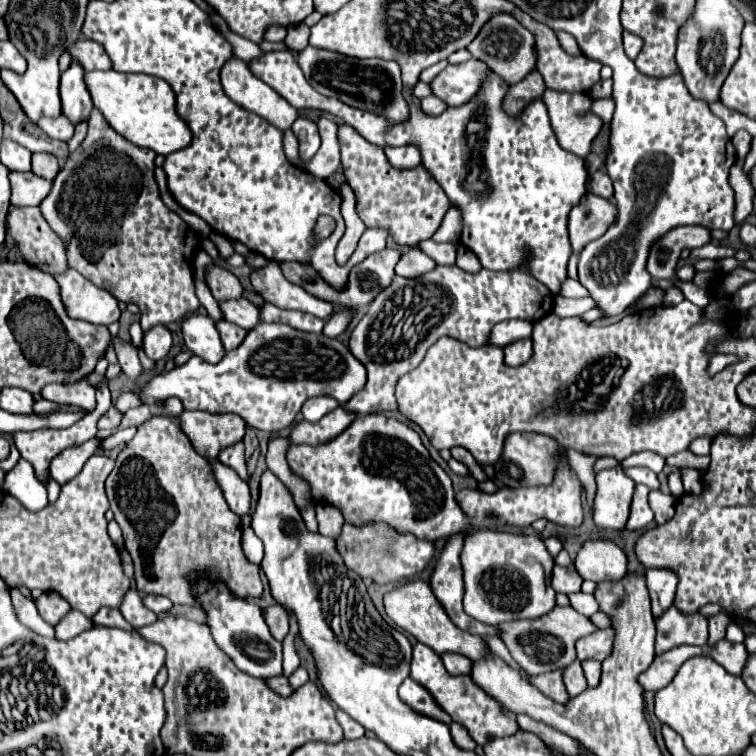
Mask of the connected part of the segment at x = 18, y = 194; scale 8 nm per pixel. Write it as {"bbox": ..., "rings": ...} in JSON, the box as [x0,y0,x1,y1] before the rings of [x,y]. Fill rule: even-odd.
{"bbox":[8,172,52,206],"rings":[[[10,172],[8,180],[12,188],[12,206],[40,206],[52,188],[52,182],[34,172]]]}

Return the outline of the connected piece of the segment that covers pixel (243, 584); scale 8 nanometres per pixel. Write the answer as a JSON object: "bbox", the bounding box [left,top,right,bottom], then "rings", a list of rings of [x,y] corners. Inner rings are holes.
{"bbox":[106,416,262,606],"rings":[[[154,416],[138,426],[136,436],[116,458],[116,468],[106,480],[106,494],[110,500],[110,510],[122,528],[126,550],[134,560],[134,582],[140,592],[166,596],[174,604],[196,606],[192,586],[188,586],[186,578],[190,574],[198,574],[208,576],[210,580],[222,580],[236,596],[244,600],[252,600],[262,594],[260,568],[246,560],[240,546],[240,518],[228,508],[224,494],[212,476],[212,466],[192,450],[188,436],[174,420]]]}

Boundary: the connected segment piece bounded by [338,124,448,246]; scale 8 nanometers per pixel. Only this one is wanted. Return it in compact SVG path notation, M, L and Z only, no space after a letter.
M348 124L338 126L338 142L346 180L356 194L356 212L368 228L386 228L398 246L416 246L438 230L448 198L422 166L414 170L394 168L382 148L370 144Z

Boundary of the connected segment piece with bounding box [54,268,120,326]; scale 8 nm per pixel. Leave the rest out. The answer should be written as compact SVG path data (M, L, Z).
M72 268L54 278L60 286L60 298L68 316L104 326L118 322L118 300L108 290L92 284L88 278Z

